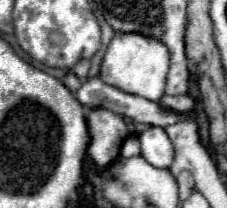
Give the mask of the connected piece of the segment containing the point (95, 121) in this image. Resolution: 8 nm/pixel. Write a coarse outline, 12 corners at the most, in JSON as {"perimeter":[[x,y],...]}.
{"perimeter":[[89,108],[89,156],[99,168],[117,160],[129,136],[109,108]]}

